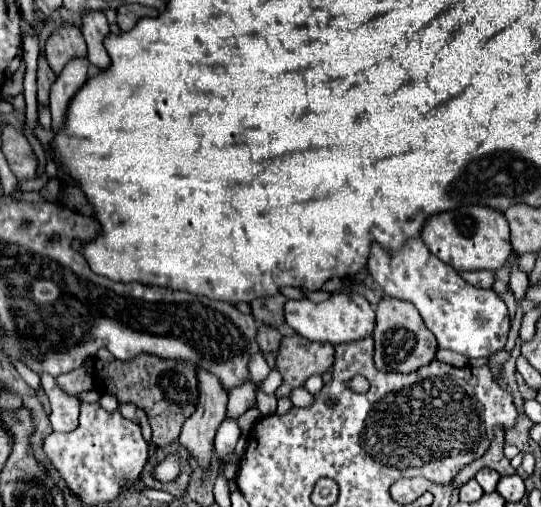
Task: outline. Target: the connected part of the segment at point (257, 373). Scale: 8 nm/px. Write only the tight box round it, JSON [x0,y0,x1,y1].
[247,354,269,382]

